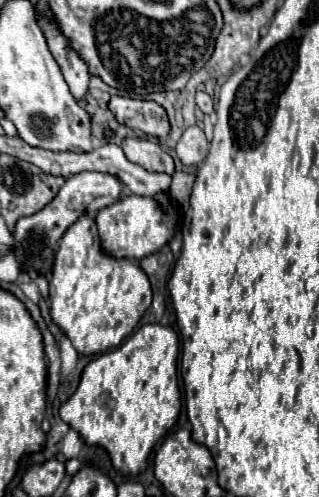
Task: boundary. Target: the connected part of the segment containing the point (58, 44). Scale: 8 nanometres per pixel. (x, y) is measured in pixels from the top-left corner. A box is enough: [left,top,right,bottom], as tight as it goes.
[40,18,88,100]

